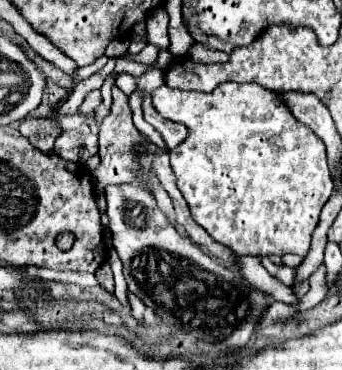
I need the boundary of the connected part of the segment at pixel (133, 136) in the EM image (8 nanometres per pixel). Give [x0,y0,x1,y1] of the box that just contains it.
[93,87,157,191]

